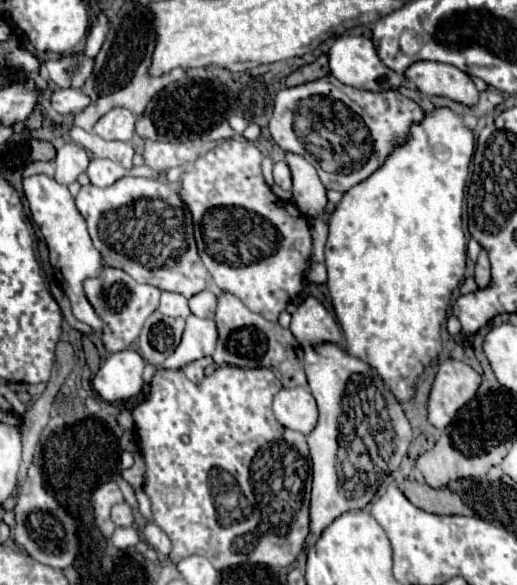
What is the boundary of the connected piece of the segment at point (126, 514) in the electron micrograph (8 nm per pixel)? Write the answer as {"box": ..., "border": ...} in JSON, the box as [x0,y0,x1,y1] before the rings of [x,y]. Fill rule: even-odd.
{"box":[112,501,134,527],"border":[[[126,501],[118,503],[112,507],[112,521],[118,525],[118,527],[130,527],[132,521],[134,521],[134,515],[132,515],[132,509]]]}

